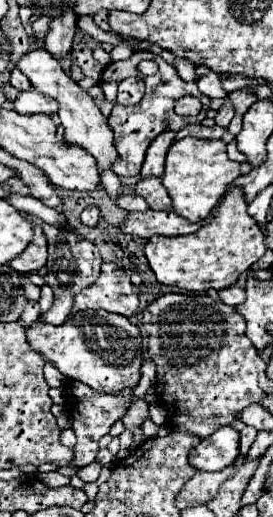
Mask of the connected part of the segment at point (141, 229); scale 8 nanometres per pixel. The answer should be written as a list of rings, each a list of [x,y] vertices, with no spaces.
[[[145,212],[145,214],[129,214],[121,224],[121,230],[127,234],[135,234],[139,238],[151,238],[155,234],[161,236],[185,236],[199,228],[199,224],[191,224],[189,220],[179,218],[173,212]]]

